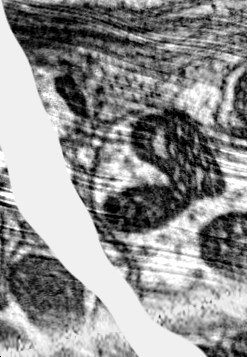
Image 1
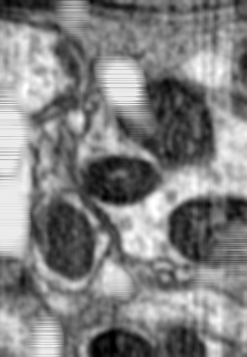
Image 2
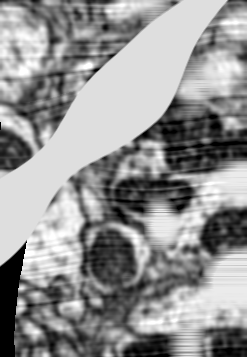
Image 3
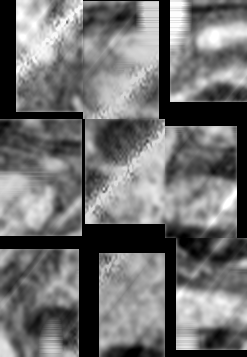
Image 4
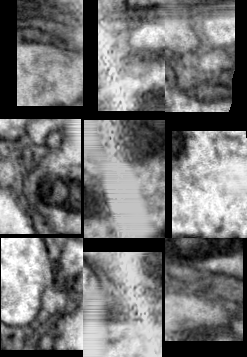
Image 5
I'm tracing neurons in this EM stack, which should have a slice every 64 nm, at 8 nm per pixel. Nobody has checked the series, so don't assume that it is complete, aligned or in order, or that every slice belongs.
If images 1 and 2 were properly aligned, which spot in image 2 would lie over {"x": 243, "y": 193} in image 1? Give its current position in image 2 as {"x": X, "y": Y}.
{"x": 232, "y": 170}

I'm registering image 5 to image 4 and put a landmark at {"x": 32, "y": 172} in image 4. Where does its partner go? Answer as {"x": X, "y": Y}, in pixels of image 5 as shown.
{"x": 67, "y": 46}

